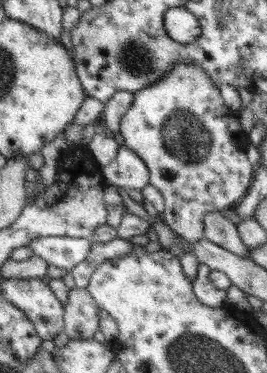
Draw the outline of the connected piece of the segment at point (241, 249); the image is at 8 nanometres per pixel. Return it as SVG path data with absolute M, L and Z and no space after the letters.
M220 212L204 214L203 239L221 245L240 257L250 258L249 247L240 240L237 225L228 221Z

